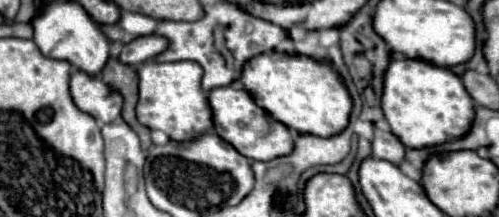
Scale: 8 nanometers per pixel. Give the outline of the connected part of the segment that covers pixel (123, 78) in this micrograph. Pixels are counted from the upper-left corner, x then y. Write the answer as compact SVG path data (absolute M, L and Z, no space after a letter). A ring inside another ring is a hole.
M109 58L109 62L101 70L101 80L123 94L123 98L125 98L125 104L123 104L123 120L137 132L137 136L141 138L143 150L147 150L151 146L151 130L145 128L145 126L141 126L137 122L137 118L135 118L137 82L139 82L137 70L133 66L127 66L127 64L119 62L117 58Z

